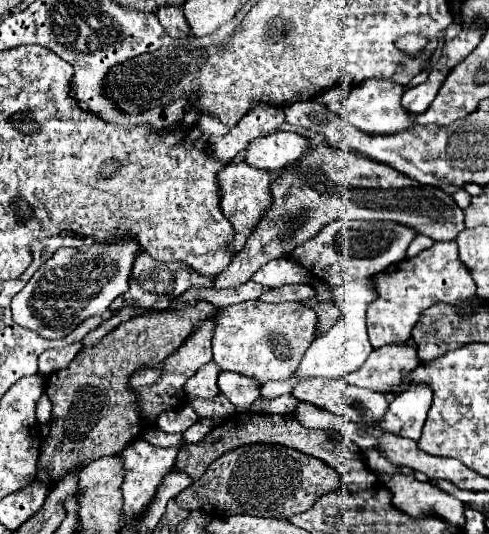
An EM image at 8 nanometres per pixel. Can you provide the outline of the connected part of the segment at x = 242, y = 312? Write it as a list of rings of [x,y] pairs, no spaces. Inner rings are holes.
[[[259,299],[229,305],[219,311],[215,321],[213,361],[219,371],[235,371],[255,379],[259,385],[267,381],[293,379],[307,347],[317,337],[317,315],[301,303],[263,303]]]

